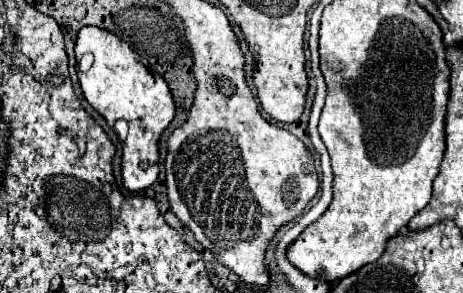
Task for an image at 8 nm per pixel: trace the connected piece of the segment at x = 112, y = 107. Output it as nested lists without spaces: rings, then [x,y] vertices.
[[[97,26],[81,28],[79,34],[77,34],[77,42],[75,42],[77,60],[85,52],[91,52],[95,56],[95,62],[93,62],[91,70],[89,72],[79,72],[79,82],[81,82],[85,100],[107,120],[109,126],[113,126],[117,118],[123,118],[123,120],[129,122],[129,134],[123,142],[123,160],[121,160],[123,186],[129,192],[145,190],[151,184],[155,184],[155,180],[159,178],[159,138],[161,138],[161,134],[165,132],[165,128],[171,124],[171,120],[175,116],[175,102],[173,102],[173,96],[169,92],[169,86],[155,70],[151,70],[151,66],[145,58],[141,58],[137,52],[133,52],[127,42],[123,42],[119,36],[115,36],[109,30],[103,30],[103,28],[97,28]]]

